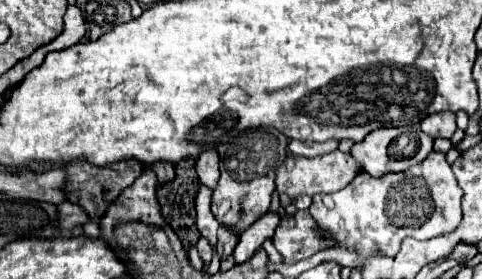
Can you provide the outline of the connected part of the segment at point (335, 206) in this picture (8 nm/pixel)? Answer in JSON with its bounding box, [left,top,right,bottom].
[310,152,462,258]

